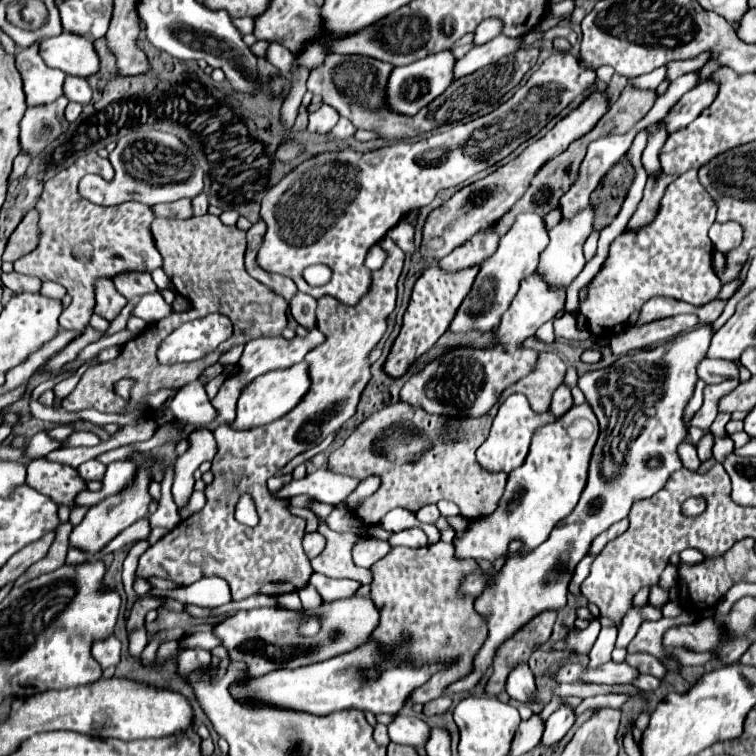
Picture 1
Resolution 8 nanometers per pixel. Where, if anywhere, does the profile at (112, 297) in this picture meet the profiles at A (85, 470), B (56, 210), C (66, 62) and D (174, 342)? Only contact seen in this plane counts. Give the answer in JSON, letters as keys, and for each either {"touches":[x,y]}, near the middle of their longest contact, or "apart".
{"A":"apart","B":{"touches":[93,289]},"C":"apart","D":"apart"}

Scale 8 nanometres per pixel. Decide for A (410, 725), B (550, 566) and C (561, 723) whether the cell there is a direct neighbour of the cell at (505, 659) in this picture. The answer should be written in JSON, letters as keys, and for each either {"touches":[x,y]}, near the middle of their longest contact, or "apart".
{"A":"apart","B":{"touches":[519,629]},"C":"apart"}

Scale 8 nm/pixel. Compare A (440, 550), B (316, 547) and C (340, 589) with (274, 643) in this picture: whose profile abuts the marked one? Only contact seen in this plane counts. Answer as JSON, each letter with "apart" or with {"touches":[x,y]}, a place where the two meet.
{"A":{"touches":[378,618]},"B":"apart","C":{"touches":[339,599]}}

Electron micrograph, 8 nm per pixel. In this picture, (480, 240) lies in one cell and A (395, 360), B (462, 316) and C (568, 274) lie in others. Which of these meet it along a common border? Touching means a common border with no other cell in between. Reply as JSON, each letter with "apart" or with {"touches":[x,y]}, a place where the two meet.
{"A":{"touches":[455,271]},"B":{"touches":[492,254]},"C":"apart"}

